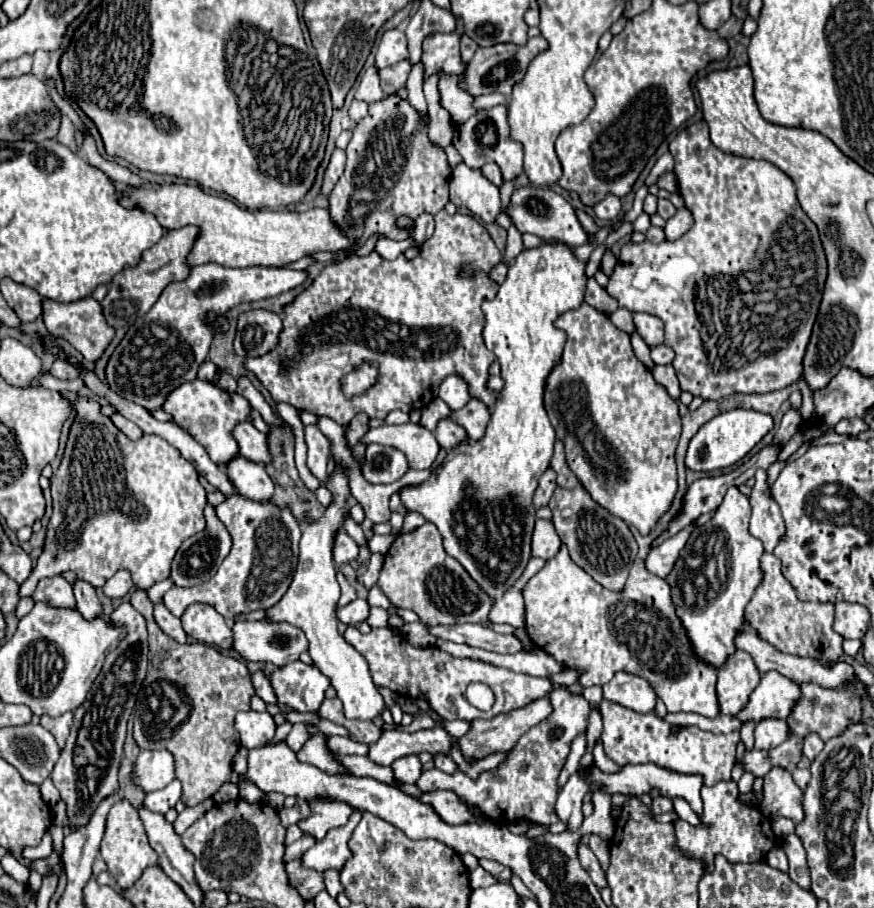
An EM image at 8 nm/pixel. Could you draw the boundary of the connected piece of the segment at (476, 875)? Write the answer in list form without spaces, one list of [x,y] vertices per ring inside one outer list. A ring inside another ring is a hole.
[[[476,868],[474,872],[470,872],[470,886],[473,889],[480,888],[480,886],[490,886],[490,884],[494,884],[496,882],[496,878],[494,876],[490,876],[484,868]]]

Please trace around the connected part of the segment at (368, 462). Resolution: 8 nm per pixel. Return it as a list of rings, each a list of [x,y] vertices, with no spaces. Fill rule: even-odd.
[[[370,444],[362,462],[362,474],[370,484],[390,484],[408,470],[406,456],[390,446]]]

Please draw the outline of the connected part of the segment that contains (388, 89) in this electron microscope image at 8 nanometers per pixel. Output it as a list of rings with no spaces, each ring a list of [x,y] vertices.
[[[402,60],[402,62],[398,62],[398,64],[390,66],[390,68],[378,70],[384,94],[394,94],[394,92],[398,92],[398,90],[406,84],[408,74],[410,74],[410,68],[412,68],[410,60]]]

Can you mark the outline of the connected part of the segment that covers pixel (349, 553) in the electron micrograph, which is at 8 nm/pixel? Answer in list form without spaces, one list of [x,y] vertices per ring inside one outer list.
[[[338,530],[338,534],[334,536],[334,562],[342,564],[342,562],[352,562],[358,556],[358,544],[346,534],[346,530]]]

